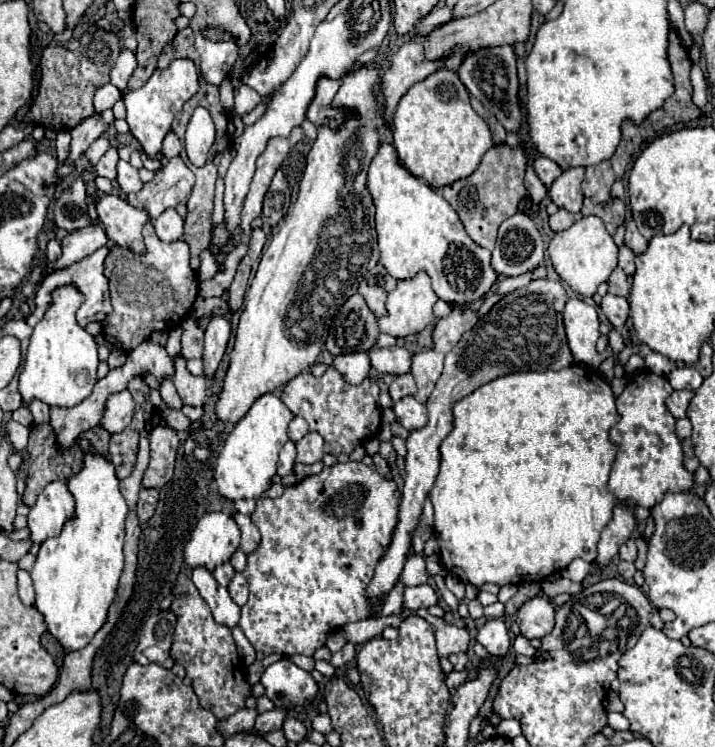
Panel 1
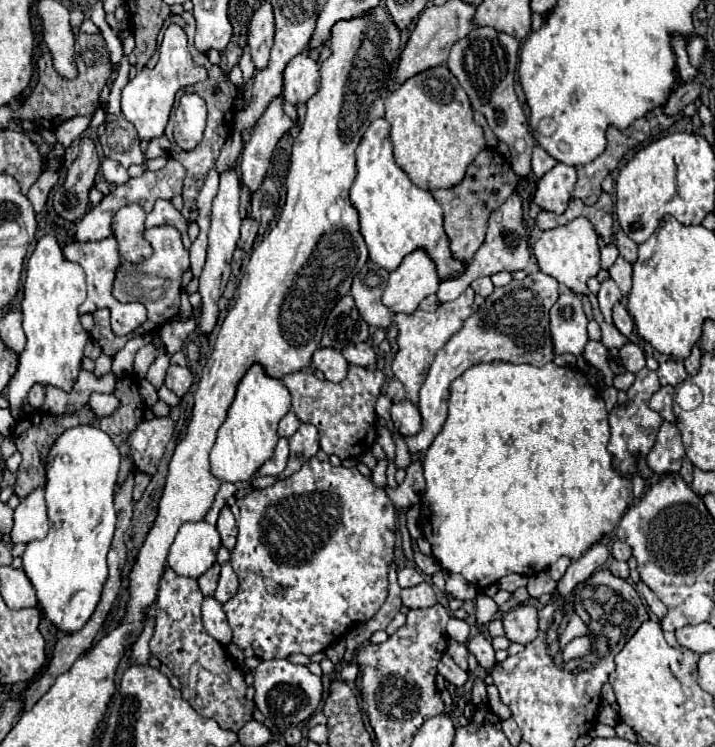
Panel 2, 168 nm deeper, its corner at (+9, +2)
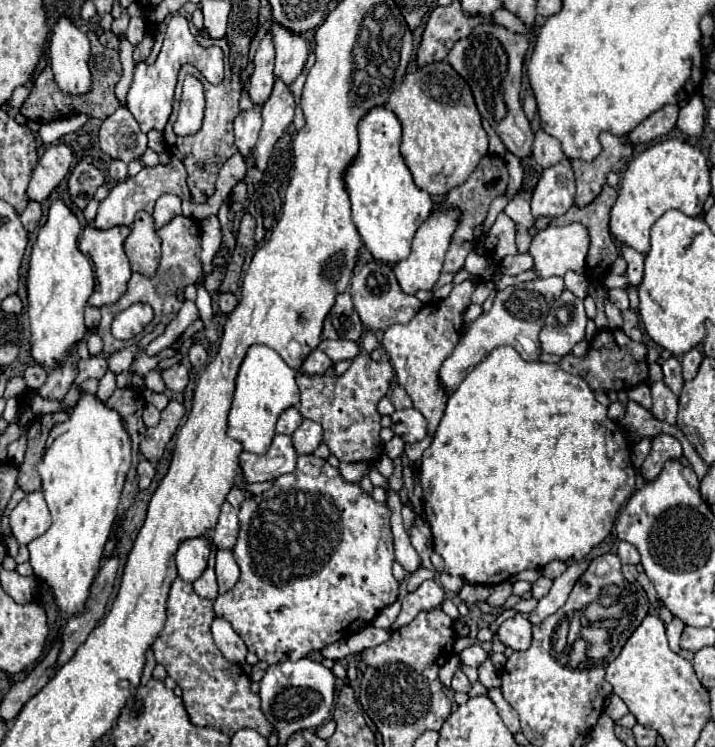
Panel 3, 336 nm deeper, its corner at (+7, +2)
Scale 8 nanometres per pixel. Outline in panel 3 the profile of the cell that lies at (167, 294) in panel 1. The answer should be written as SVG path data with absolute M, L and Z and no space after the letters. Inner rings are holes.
M179 215L171 223L161 227L157 233L159 233L159 237L163 241L163 257L161 257L161 263L159 263L159 269L157 269L157 277L149 279L149 277L143 277L139 273L133 273L133 277L131 277L131 281L127 285L127 293L117 303L101 307L103 319L101 319L99 327L97 327L97 333L103 337L103 343L105 343L103 355L105 357L113 355L119 349L125 349L125 347L133 345L133 341L117 341L111 335L111 321L115 319L117 313L121 313L123 309L131 307L133 303L147 303L155 311L155 325L159 325L159 323L167 325L167 323L171 323L177 317L177 313L179 313L179 309L183 305L177 299L179 287L185 287L185 285L191 285L191 283L199 283L199 279L203 277L203 267L201 267L201 261L199 261L199 249L201 249L199 235L201 235L201 231L199 231L199 225L193 219L189 219L185 215Z

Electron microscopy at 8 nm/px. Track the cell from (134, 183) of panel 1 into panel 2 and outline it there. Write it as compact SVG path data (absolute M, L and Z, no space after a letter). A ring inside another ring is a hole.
M103 159L101 163L101 171L103 171L103 177L113 183L113 185L123 185L129 181L129 175L127 175L127 169L115 161L115 159Z

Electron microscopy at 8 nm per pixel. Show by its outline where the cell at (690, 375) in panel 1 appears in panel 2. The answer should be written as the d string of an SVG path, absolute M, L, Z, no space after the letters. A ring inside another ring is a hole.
M677 359L663 361L657 369L657 375L659 375L661 385L673 385L673 387L689 377L689 373L683 367L683 361L677 361Z

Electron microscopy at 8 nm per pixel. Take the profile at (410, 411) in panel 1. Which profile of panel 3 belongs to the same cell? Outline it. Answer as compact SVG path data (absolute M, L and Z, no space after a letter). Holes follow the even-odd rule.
M399 409L391 415L393 419L393 431L399 435L405 443L417 443L425 439L427 435L427 421L417 409Z

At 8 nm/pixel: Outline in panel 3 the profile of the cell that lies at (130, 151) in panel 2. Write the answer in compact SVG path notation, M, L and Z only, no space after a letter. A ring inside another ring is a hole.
M119 107L109 115L99 129L99 145L113 159L129 163L141 159L147 149L147 135L139 129L139 123L127 107Z

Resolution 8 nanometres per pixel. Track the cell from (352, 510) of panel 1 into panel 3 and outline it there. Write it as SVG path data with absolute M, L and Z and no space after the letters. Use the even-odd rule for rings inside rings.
M301 455L297 459L297 467L295 467L293 473L277 477L271 485L271 489L263 491L257 497L249 497L241 503L239 523L241 523L241 529L239 529L237 543L233 547L233 557L235 557L237 565L241 567L241 577L235 583L233 589L229 589L227 593L219 595L213 601L213 611L215 611L215 617L231 623L231 627L239 633L239 637L243 637L245 645L249 647L249 651L253 651L259 657L259 661L275 665L275 663L283 663L283 661L303 659L311 651L321 651L323 647L339 641L339 639L347 639L347 637L355 635L359 629L369 625L379 615L379 611L383 607L397 601L399 583L395 581L395 577L391 573L391 567L393 567L393 535L391 535L391 527L389 527L389 507L375 503L371 499L371 495L367 495L359 489L357 483L345 483L339 475L339 469L331 467L325 459L319 459L315 455Z

